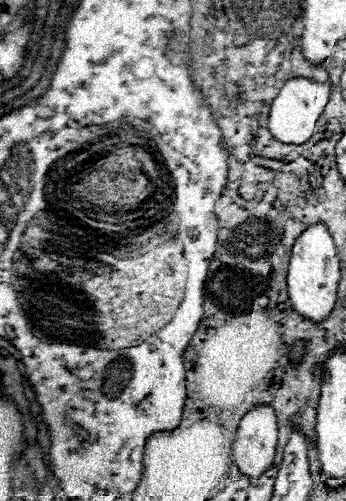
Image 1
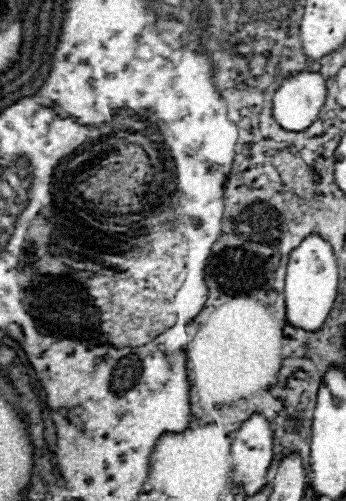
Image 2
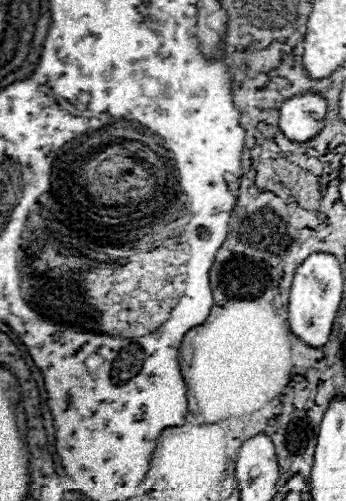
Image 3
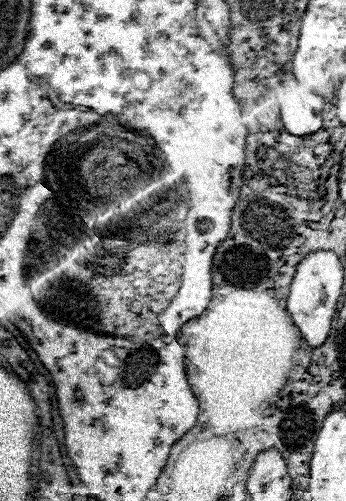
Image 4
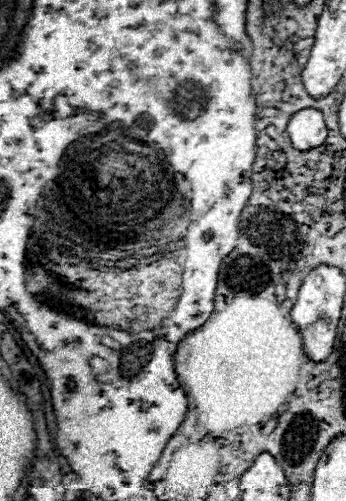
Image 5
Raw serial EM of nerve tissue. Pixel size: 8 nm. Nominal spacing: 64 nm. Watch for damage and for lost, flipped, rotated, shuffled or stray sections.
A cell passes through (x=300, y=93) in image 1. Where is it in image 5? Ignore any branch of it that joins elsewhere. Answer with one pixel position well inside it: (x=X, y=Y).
(x=307, y=128)

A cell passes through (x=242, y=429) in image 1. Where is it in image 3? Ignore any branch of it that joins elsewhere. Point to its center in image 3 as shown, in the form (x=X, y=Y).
(x=256, y=473)

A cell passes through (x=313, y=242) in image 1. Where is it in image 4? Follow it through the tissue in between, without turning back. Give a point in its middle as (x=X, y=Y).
(x=313, y=297)

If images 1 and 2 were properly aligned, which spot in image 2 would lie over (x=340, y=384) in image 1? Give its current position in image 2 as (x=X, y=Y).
(x=335, y=384)

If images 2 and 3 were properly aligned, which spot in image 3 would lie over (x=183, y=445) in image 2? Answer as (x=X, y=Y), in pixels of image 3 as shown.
(x=181, y=437)

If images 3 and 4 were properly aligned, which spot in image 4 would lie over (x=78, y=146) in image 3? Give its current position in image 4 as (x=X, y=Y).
(x=69, y=141)

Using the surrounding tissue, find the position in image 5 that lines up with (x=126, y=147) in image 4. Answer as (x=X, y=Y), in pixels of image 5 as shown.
(x=135, y=152)

